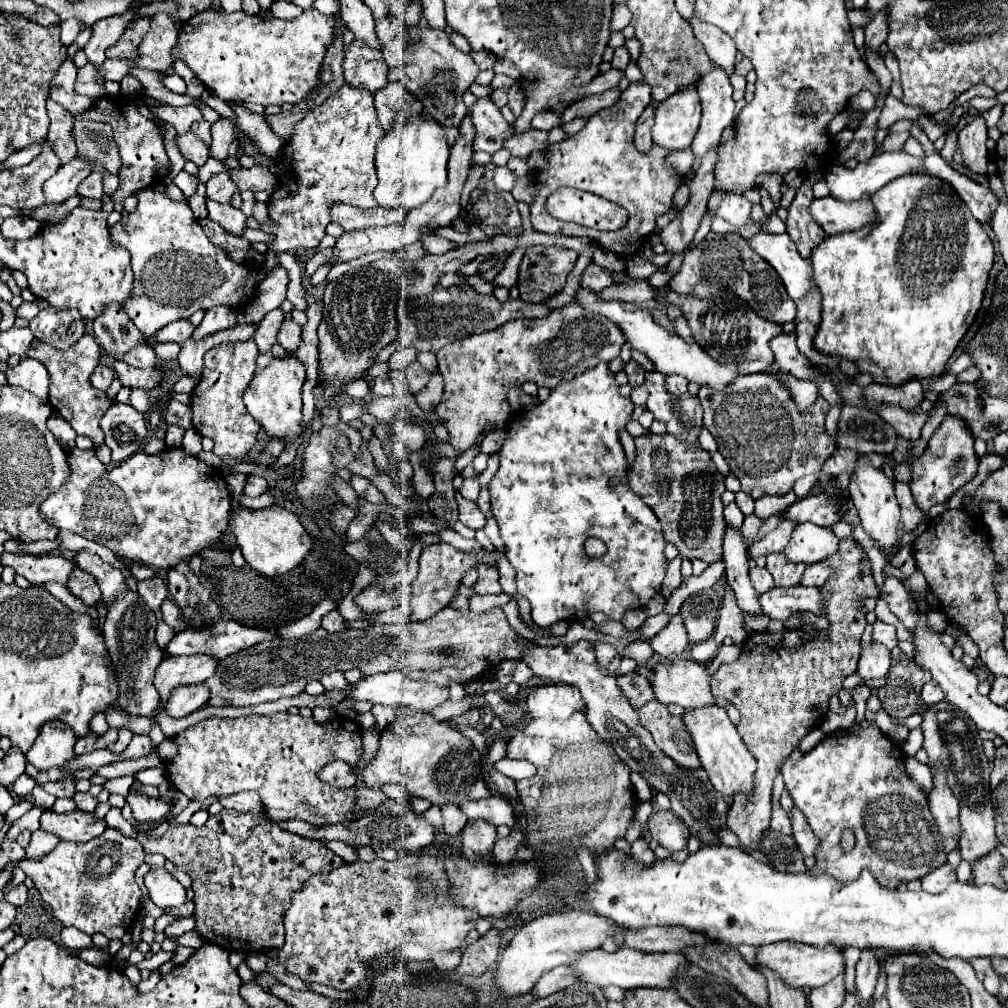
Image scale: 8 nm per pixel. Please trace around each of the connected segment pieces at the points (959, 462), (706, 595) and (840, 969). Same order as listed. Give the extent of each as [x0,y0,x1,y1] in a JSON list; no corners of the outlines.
[[910,417,978,511],[682,589,720,643],[756,941,846,989]]

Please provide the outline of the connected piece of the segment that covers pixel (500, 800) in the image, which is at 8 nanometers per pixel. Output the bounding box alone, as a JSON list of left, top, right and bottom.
[460,795,516,827]

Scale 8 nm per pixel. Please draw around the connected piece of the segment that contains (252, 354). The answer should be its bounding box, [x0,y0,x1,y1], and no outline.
[190,339,260,459]

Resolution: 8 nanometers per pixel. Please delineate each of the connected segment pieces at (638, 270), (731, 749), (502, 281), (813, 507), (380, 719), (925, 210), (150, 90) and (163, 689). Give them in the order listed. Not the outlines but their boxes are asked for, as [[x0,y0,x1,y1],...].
[[626,255,666,279],[684,705,756,797],[494,249,524,289],[786,495,840,527],[372,705,396,729],[812,173,994,385],[130,67,198,105],[154,655,220,701]]

